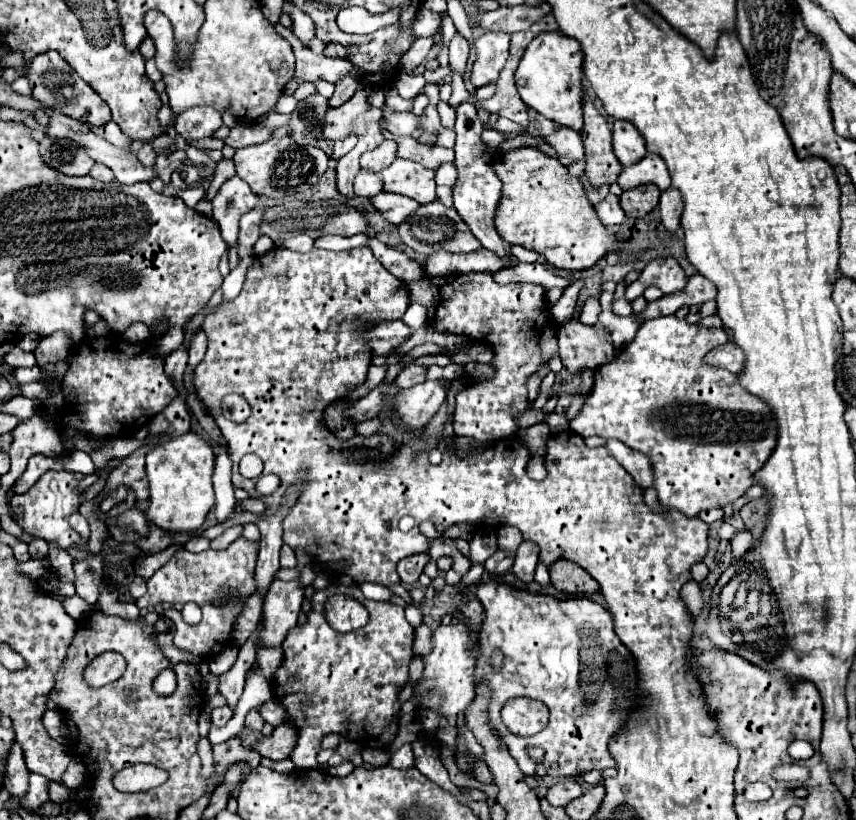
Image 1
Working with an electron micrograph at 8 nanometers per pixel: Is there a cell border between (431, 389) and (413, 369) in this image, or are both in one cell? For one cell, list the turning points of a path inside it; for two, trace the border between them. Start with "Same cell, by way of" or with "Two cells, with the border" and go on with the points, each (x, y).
Two cells, with the border (401, 389), (411, 388), (416, 384), (421, 384), (422, 382), (425, 382), (427, 379)

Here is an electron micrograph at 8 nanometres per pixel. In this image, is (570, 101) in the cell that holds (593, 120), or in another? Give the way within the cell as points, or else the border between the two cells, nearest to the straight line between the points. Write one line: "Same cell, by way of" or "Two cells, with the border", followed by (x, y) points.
Two cells, with the border (579, 131), (583, 128), (584, 125), (581, 99), (582, 90), (585, 85)

